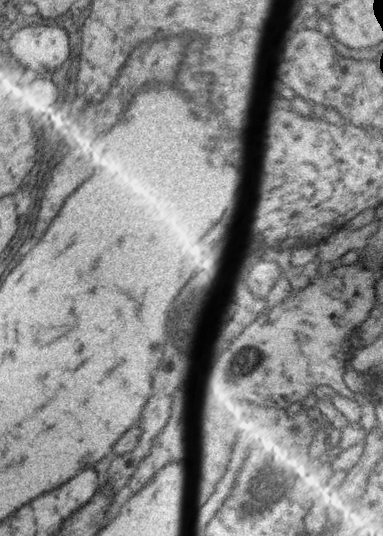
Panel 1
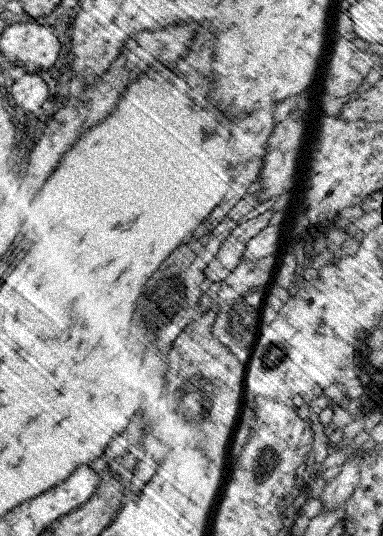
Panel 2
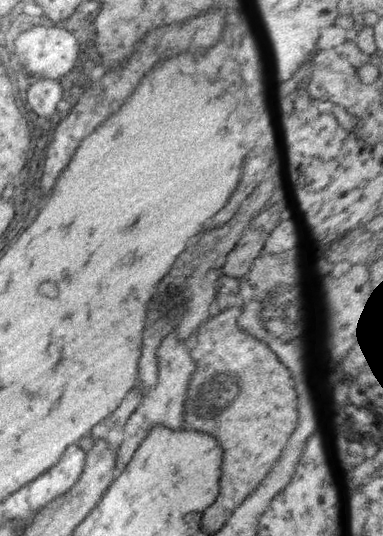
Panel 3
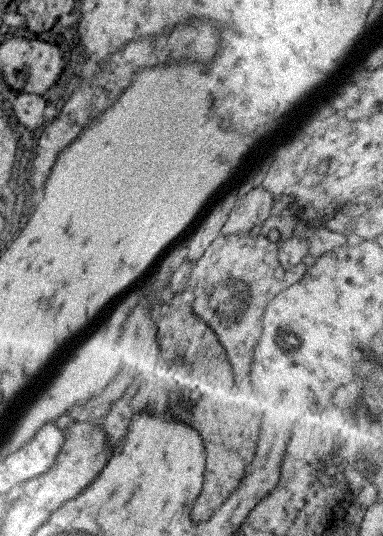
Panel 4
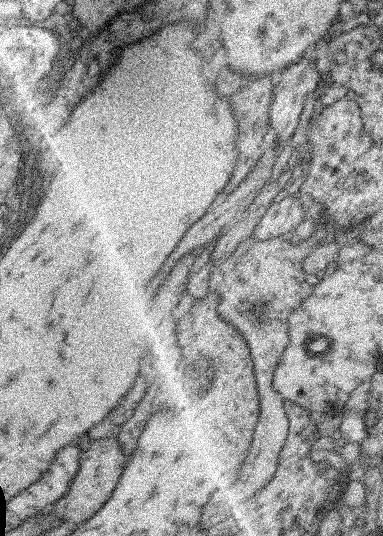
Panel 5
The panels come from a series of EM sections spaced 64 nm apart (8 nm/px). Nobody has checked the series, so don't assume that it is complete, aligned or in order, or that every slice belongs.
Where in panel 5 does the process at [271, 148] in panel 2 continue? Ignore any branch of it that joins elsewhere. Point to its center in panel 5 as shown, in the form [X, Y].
[302, 79]

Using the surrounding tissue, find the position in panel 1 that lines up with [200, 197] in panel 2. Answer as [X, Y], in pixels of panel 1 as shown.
[215, 199]

